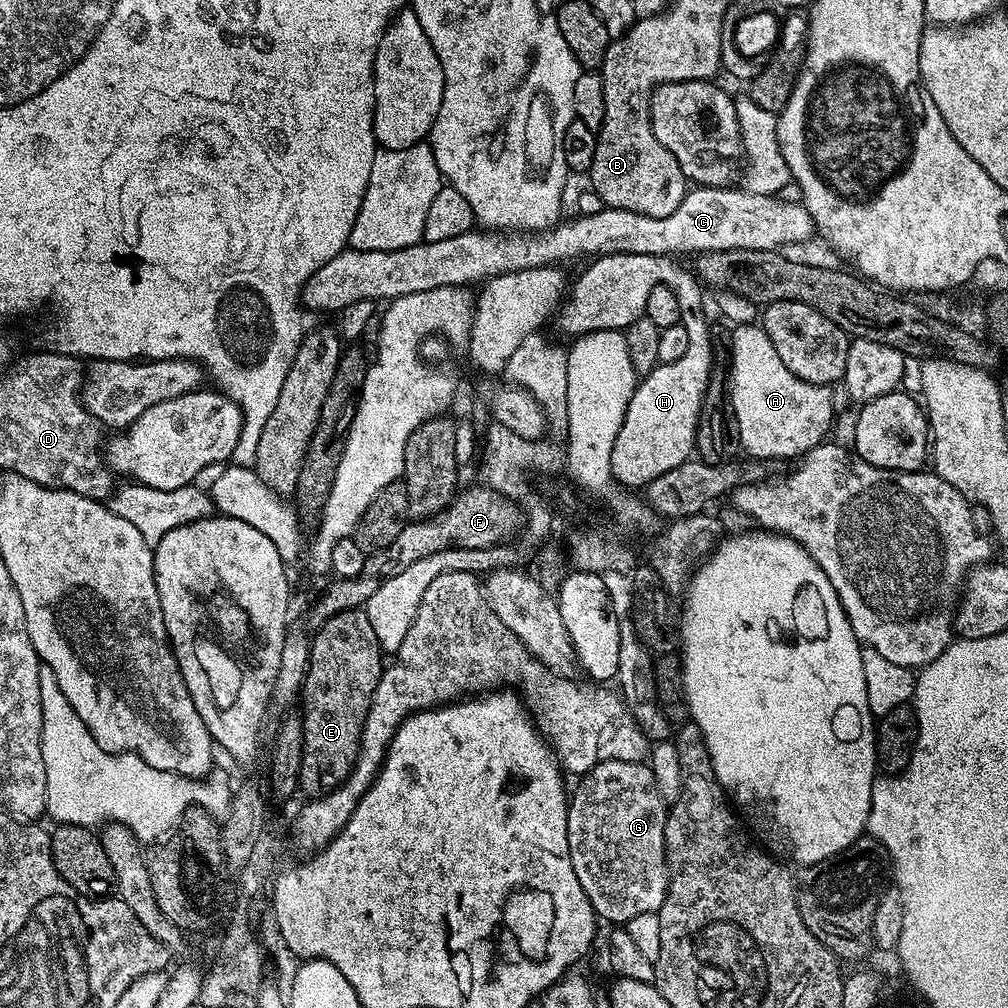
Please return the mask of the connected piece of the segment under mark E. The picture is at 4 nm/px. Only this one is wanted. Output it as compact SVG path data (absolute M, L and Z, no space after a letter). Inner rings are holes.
M351 608L350 610L342 610L338 614L334 614L334 618L327 620L325 624L319 625L315 629L314 635L311 637L312 642L312 656L308 659L308 673L304 679L304 686L302 689L302 704L304 700L304 708L302 707L302 715L304 718L304 753L302 754L302 766L300 767L300 775L298 777L298 784L301 789L305 788L309 793L309 797L315 798L329 788L337 788L342 781L348 777L348 773L352 771L352 764L356 761L356 752L360 748L360 735L362 734L362 726L366 722L366 714L370 710L370 702L374 690L380 681L380 675L385 670L385 661L380 661L382 649L380 647L380 640L374 634L374 626L370 626L370 618L364 608Z

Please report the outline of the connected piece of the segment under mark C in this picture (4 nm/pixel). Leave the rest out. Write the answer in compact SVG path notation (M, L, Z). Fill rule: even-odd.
M696 186L685 194L678 210L674 210L674 214L666 214L666 218L650 218L646 214L634 214L634 210L618 210L606 206L598 214L577 215L576 220L565 219L557 223L555 228L535 234L505 234L499 230L473 230L466 234L458 234L458 238L446 238L442 242L424 240L414 246L406 246L402 250L358 250L349 246L334 258L330 258L326 266L319 268L310 277L304 284L302 300L309 309L312 307L316 312L339 314L343 308L354 302L363 300L391 302L406 294L422 294L422 290L459 288L473 286L472 284L476 283L479 285L491 277L501 276L507 272L556 266L564 262L560 260L572 260L580 255L588 256L587 258L610 254L654 254L675 257L676 252L692 252L691 254L726 250L770 252L784 250L787 244L806 243L816 232L816 223L813 222L811 214L804 209L803 203L795 199L794 201L780 199L784 198L779 195L754 194L740 186L727 188Z

